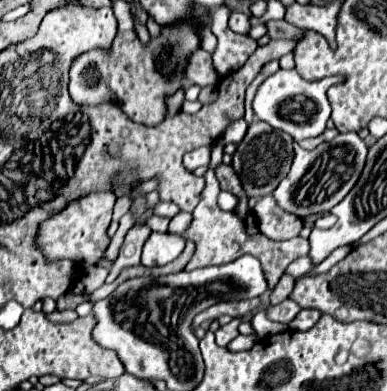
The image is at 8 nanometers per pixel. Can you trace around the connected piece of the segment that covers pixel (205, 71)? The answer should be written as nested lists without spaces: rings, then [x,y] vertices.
[[[197,50],[189,62],[189,68],[187,68],[187,82],[197,84],[199,88],[205,88],[205,86],[217,84],[217,78],[219,76],[215,72],[215,66],[213,66],[209,52]]]

